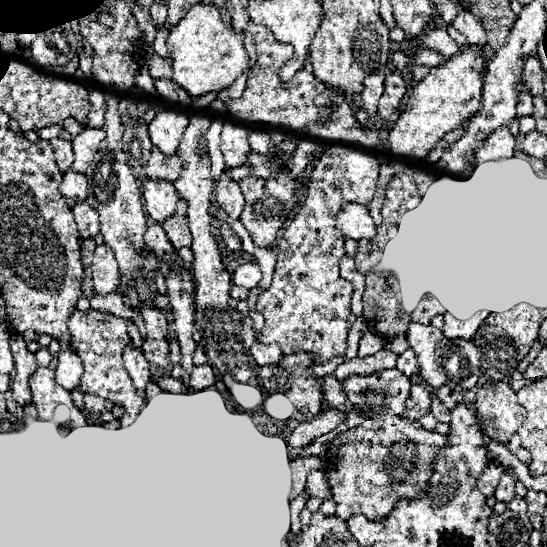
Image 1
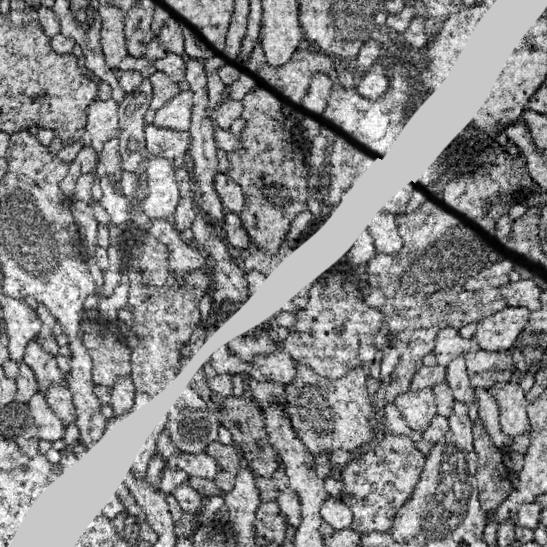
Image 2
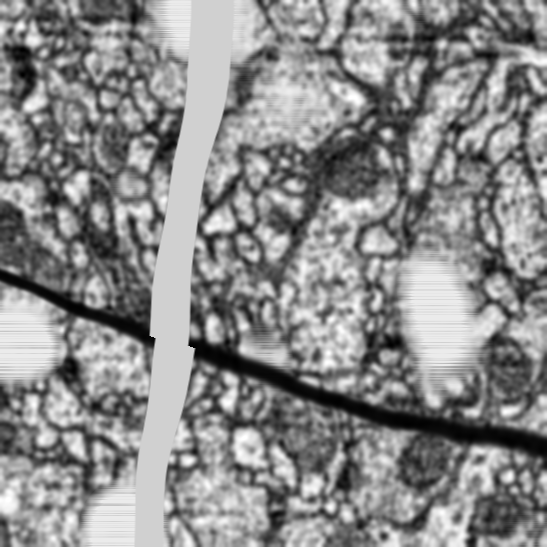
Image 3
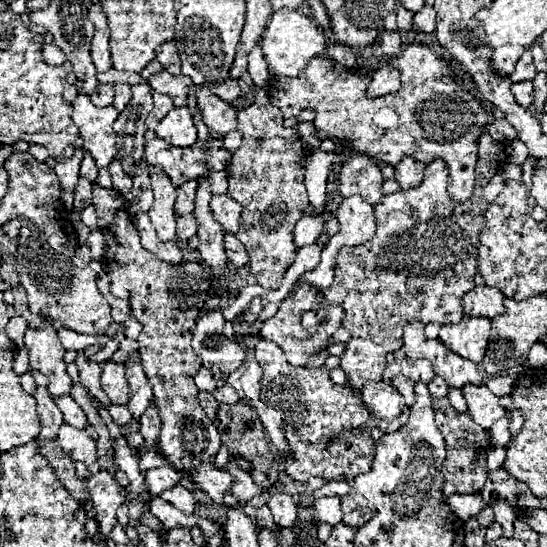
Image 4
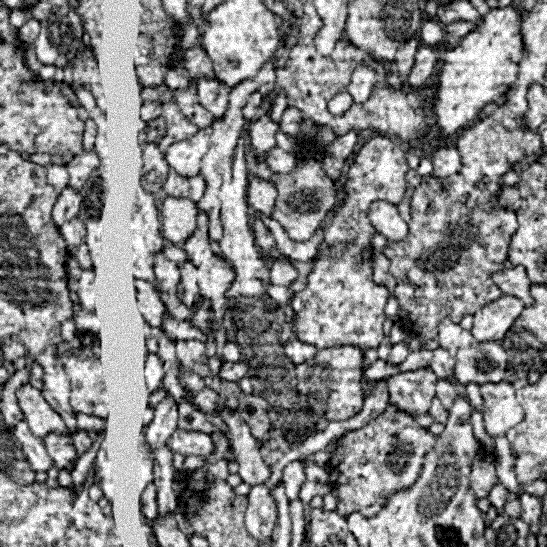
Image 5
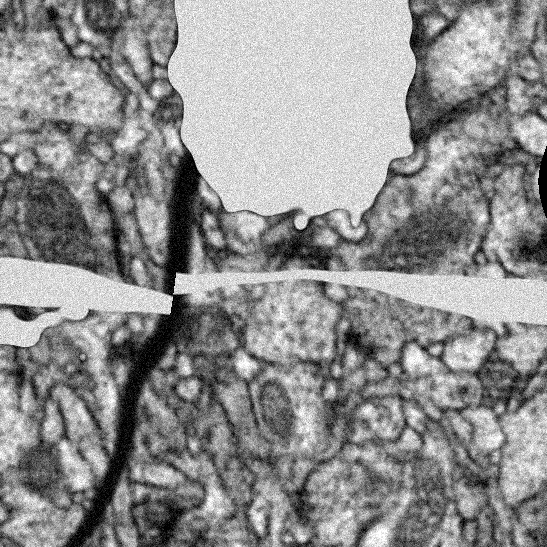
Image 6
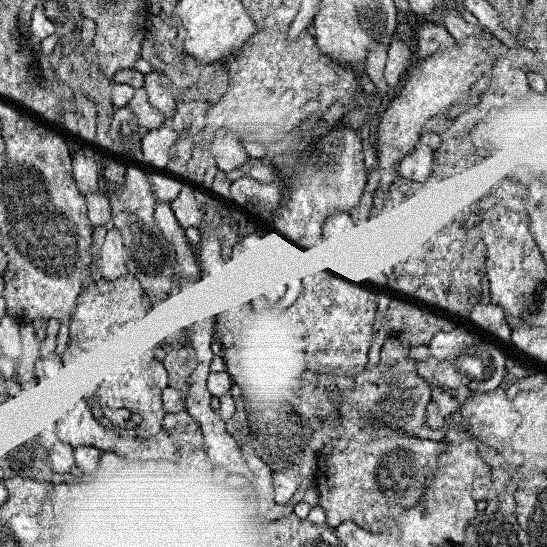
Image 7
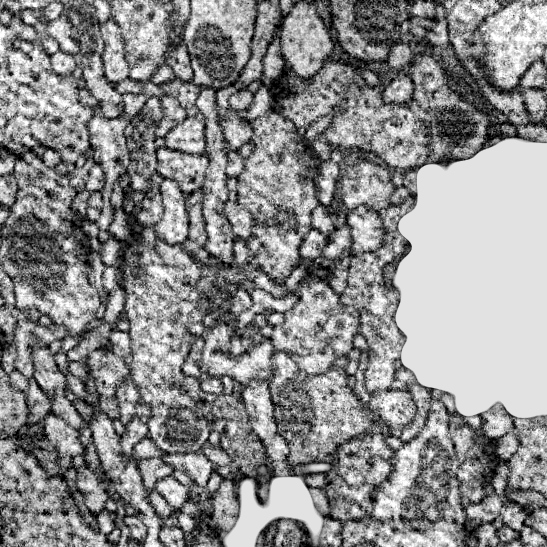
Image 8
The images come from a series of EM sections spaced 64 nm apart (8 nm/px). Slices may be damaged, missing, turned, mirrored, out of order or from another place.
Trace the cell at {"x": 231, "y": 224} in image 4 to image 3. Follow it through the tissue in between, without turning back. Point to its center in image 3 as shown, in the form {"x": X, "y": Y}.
{"x": 244, "y": 199}

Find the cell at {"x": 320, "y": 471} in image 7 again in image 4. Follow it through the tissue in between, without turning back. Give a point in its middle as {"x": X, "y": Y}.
{"x": 352, "y": 453}

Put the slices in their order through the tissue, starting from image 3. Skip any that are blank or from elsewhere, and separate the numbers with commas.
3, 7, 1, 5, 6, 2, 8, 4

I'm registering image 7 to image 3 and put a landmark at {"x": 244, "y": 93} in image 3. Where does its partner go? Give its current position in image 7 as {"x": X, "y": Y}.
{"x": 220, "y": 83}

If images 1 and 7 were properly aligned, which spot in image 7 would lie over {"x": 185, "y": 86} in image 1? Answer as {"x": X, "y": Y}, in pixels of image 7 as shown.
{"x": 192, "y": 55}

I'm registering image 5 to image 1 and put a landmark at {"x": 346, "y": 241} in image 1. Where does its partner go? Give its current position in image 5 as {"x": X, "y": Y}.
{"x": 379, "y": 240}

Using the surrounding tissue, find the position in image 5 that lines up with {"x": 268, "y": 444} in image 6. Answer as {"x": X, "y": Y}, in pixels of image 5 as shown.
{"x": 307, "y": 416}

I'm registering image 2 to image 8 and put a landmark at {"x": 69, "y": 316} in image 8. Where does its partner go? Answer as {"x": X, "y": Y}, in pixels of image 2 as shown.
{"x": 62, "y": 300}

